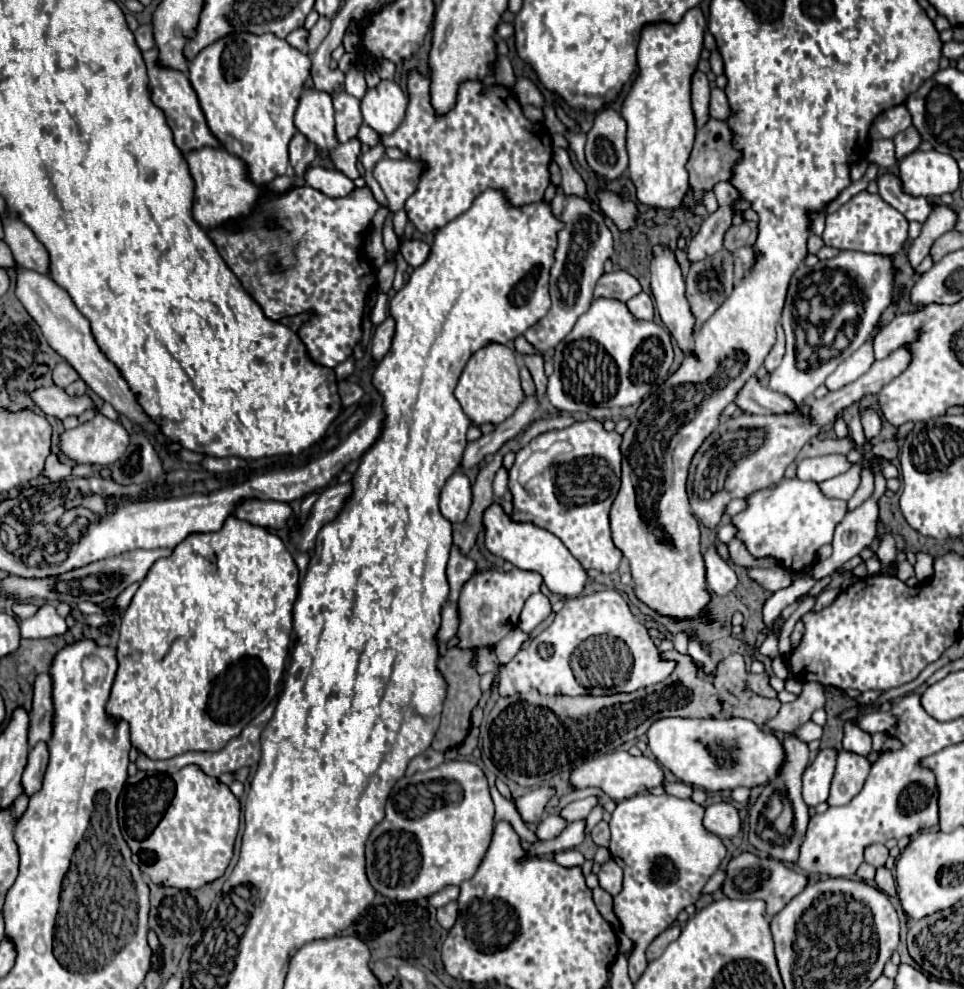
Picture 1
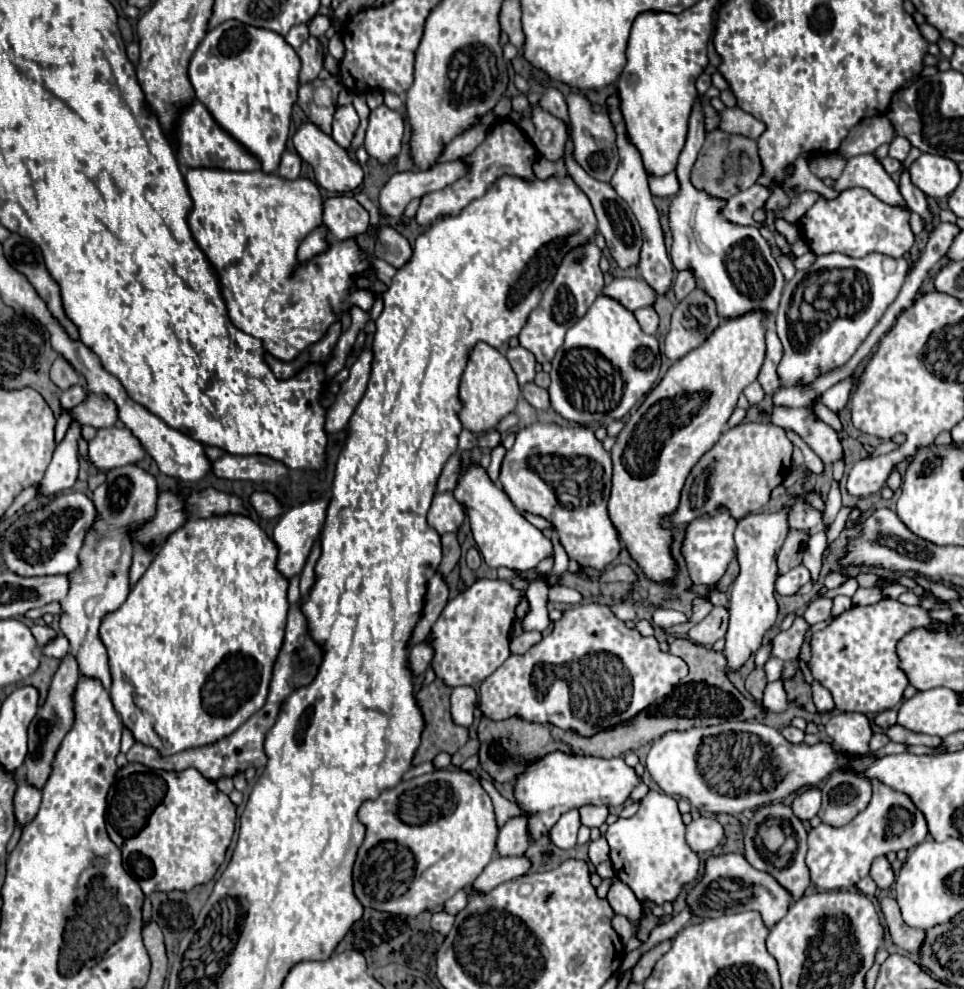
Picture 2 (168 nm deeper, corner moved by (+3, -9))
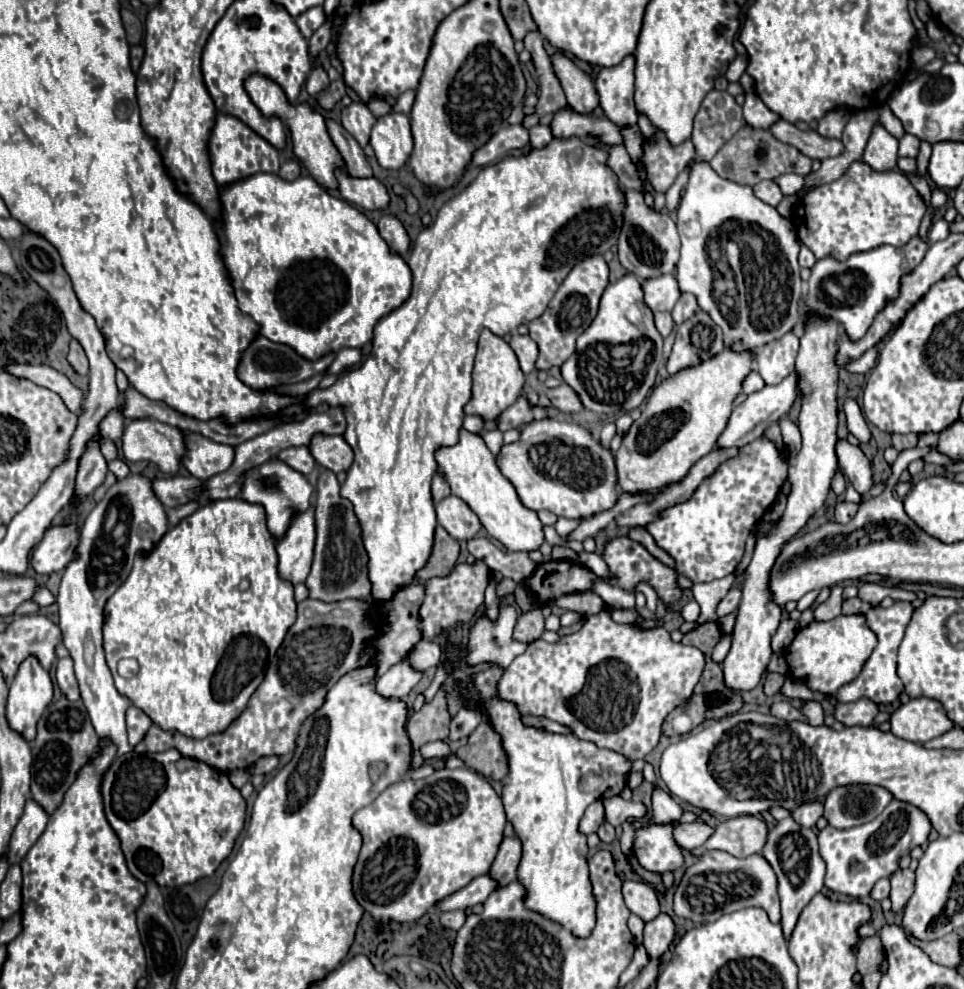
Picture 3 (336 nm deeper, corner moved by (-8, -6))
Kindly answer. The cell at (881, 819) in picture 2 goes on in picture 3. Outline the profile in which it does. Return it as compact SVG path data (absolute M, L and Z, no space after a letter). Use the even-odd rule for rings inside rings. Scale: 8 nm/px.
M893 800L883 810L883 814L867 824L849 830L825 826L819 832L819 854L827 864L825 886L833 892L853 898L869 896L879 878L889 878L895 870L899 870L901 856L909 854L915 846L923 846L927 842L929 832L929 818L919 808L901 800Z

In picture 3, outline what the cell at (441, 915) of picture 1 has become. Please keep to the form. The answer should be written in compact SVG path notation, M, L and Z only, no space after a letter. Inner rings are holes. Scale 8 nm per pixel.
M453 910L453 912L443 912L441 914L441 924L451 930L459 930L465 924L465 912L463 910Z

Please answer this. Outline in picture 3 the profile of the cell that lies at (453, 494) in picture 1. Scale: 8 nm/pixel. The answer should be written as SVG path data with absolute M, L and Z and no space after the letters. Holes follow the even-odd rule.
M457 496L443 498L435 506L435 512L437 512L437 522L459 542L471 540L481 530L477 514Z

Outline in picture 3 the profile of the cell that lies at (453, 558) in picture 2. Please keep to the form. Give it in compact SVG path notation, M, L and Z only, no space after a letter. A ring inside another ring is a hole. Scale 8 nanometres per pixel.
M437 526L431 558L427 560L427 566L423 566L423 570L419 570L417 576L421 580L429 580L433 576L447 576L451 572L451 568L457 564L457 556L459 556L457 540L453 540L447 534L447 530Z

